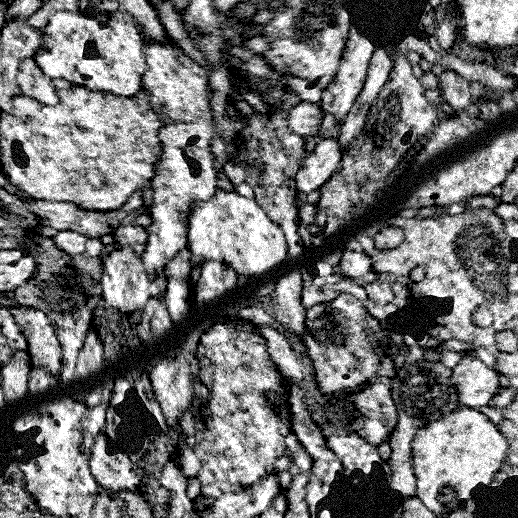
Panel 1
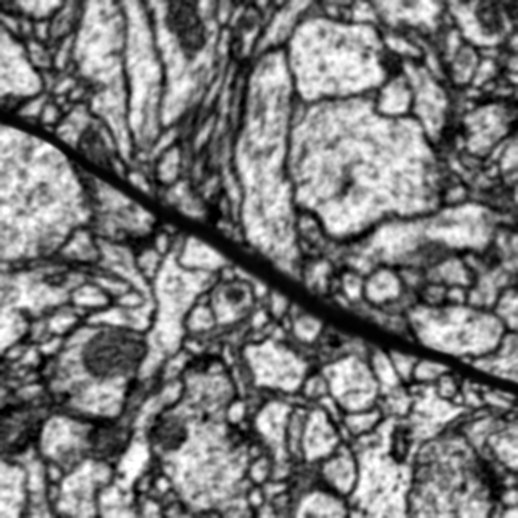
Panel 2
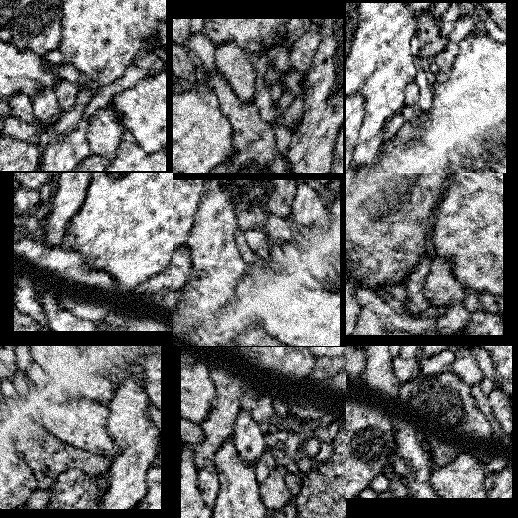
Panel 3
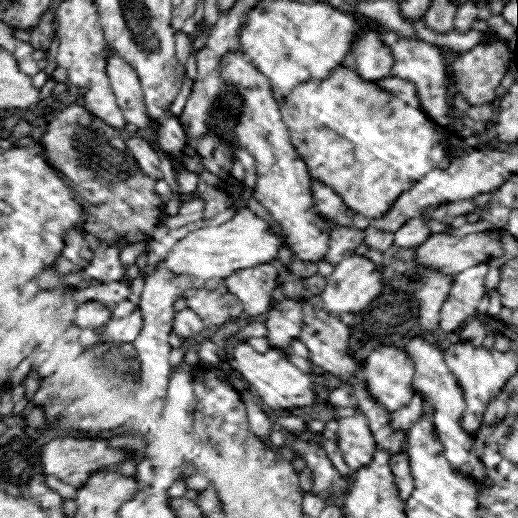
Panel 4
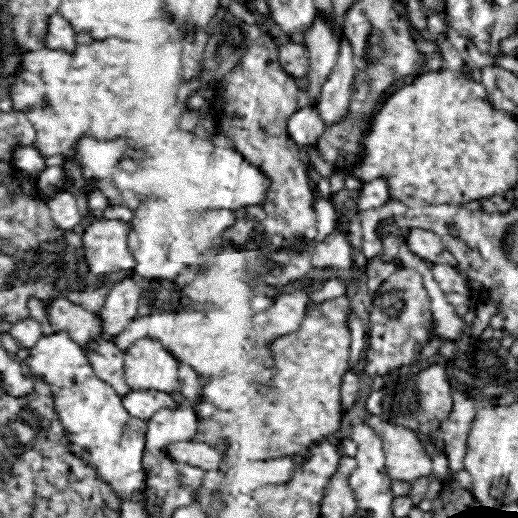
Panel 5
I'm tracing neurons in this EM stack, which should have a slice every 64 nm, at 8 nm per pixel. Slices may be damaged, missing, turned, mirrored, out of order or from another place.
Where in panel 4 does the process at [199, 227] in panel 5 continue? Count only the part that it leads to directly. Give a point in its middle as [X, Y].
[252, 284]

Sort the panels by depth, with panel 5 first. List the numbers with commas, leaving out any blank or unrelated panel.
5, 1, 2, 4, 3

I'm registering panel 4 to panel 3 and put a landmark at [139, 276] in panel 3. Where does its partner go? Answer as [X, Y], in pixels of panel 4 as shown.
[372, 208]

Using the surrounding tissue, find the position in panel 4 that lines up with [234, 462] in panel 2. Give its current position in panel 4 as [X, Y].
[278, 477]

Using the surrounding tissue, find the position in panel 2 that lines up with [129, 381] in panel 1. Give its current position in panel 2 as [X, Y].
[312, 413]

